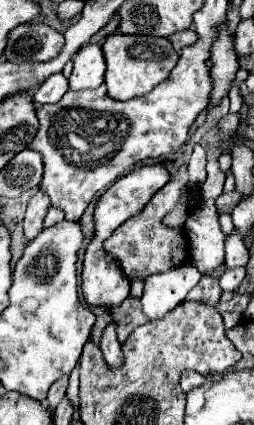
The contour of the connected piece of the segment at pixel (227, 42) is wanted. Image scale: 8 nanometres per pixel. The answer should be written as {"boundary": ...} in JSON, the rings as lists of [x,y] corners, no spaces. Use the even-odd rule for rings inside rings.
{"boundary":[[[226,24],[220,26],[218,38],[212,46],[212,63],[210,75],[212,76],[213,89],[210,94],[210,105],[216,106],[220,99],[230,90],[230,84],[238,72],[238,60],[234,54],[234,40],[226,30]]]}

